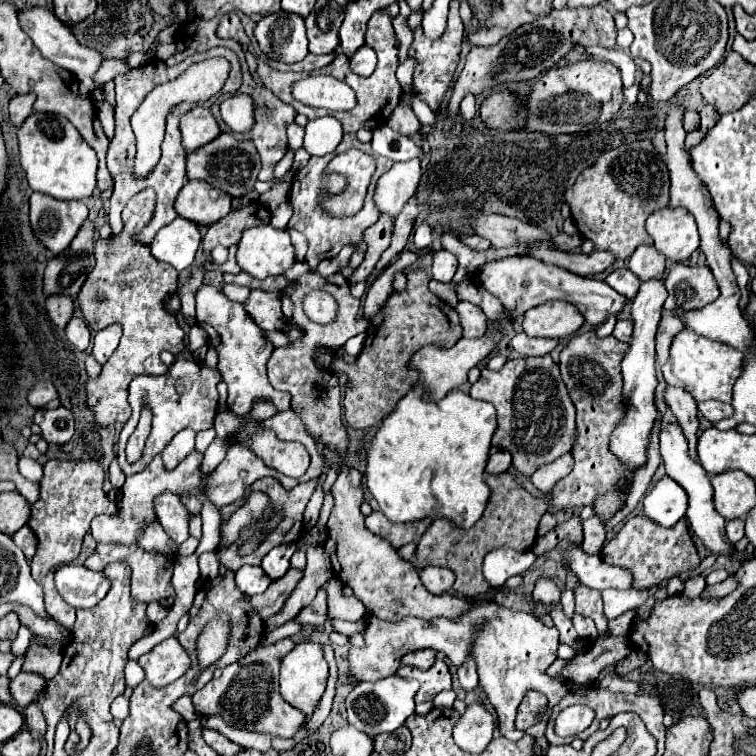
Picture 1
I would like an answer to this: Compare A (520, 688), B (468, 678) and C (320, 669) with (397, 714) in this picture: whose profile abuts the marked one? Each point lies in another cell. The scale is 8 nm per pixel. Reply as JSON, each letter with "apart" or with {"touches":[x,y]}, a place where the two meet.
{"A":{"touches":[377,679]},"B":"apart","C":"apart"}

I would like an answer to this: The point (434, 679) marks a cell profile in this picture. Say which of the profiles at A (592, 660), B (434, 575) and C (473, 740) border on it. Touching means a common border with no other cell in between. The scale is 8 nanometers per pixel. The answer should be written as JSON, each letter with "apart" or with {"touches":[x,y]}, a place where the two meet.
{"A":"apart","B":"apart","C":"apart"}

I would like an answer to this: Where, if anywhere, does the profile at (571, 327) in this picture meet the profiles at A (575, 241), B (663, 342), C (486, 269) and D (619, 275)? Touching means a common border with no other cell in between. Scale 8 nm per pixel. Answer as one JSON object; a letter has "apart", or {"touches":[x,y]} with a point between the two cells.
{"A":"apart","B":"apart","C":{"touches":[559,300]},"D":"apart"}

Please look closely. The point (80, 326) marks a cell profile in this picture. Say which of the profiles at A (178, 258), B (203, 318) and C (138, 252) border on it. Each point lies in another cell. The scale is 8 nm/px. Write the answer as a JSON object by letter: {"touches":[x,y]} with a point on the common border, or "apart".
{"A":"apart","B":"apart","C":{"touches":[85,321]}}

